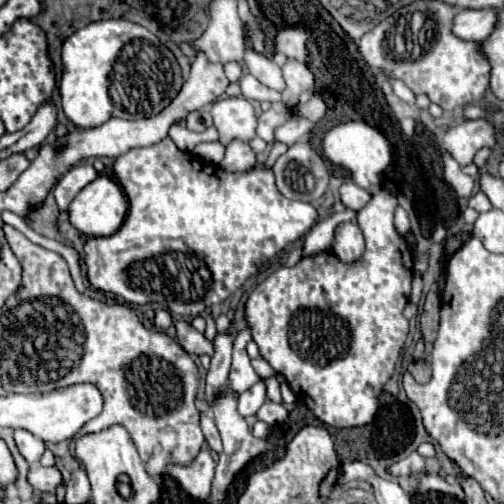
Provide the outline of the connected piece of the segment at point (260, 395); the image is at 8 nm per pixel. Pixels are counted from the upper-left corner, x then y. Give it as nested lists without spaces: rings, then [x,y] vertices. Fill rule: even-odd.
[[[258,381],[248,391],[238,395],[238,413],[242,417],[250,417],[262,407],[264,401],[266,401],[266,387],[264,387],[262,381]]]

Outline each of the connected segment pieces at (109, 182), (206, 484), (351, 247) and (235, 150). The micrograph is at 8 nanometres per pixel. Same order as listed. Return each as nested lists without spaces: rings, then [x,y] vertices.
[[[98,175],[98,179],[88,183],[70,203],[70,223],[86,237],[106,237],[120,229],[126,211],[128,211],[128,199],[122,187],[108,175]]]
[[[202,449],[192,465],[168,467],[168,473],[182,485],[182,489],[194,499],[206,501],[210,497],[210,483],[214,477],[214,459],[208,449]]]
[[[342,223],[336,227],[334,233],[334,255],[344,263],[358,263],[364,255],[364,237],[356,223]]]
[[[234,139],[228,147],[226,147],[226,155],[220,163],[220,167],[224,171],[244,171],[244,169],[250,169],[254,167],[256,163],[256,155],[254,151],[250,149],[250,145],[246,141],[240,141],[240,139]]]

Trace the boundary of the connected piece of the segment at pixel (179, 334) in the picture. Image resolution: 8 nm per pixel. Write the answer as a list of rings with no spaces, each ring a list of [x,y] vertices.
[[[176,321],[176,339],[190,355],[214,355],[214,343],[198,333],[188,321]]]

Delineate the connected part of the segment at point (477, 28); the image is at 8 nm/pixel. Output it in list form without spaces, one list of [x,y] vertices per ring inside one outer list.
[[[460,9],[454,19],[454,33],[460,39],[486,41],[494,27],[498,25],[498,15],[494,9]]]

